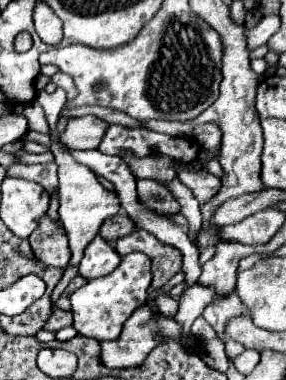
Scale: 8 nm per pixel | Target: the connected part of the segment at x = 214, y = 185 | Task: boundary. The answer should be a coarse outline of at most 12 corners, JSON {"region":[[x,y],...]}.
{"region":[[183,171],[177,177],[199,203],[221,187],[209,171]]}

